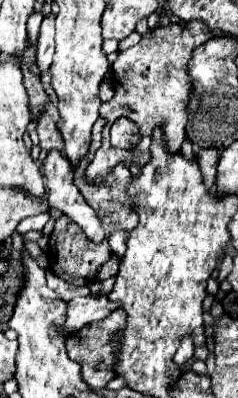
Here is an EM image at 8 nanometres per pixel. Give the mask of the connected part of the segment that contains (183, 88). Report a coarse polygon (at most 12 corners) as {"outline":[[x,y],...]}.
{"outline":[[198,20],[148,30],[112,64],[108,120],[138,126],[138,146],[164,132],[184,142],[192,94],[186,62],[208,38]]}

